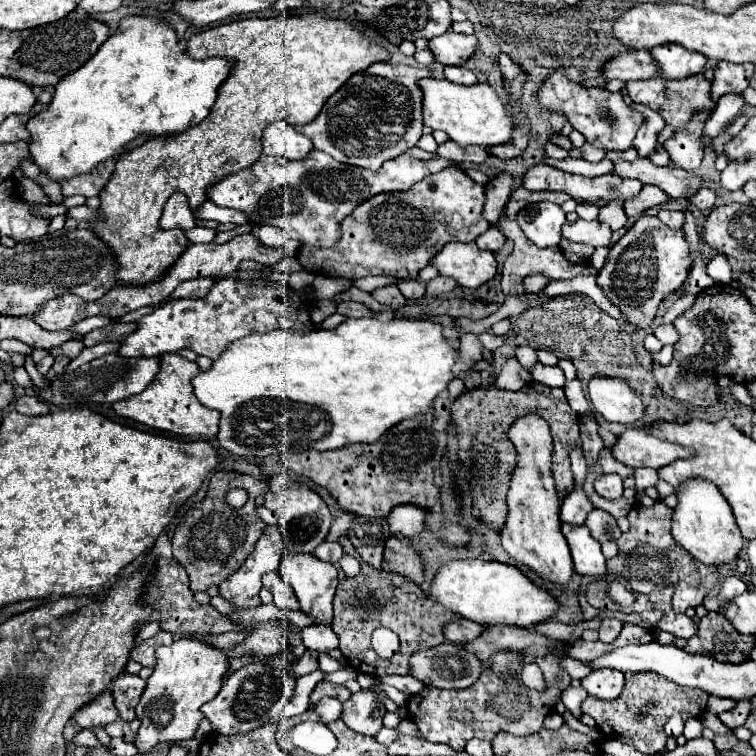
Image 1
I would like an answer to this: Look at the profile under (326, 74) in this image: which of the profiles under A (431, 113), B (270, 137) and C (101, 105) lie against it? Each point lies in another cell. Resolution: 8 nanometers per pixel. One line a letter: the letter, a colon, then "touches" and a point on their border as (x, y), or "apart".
A: apart
B: touches (268, 125)
C: touches (217, 91)

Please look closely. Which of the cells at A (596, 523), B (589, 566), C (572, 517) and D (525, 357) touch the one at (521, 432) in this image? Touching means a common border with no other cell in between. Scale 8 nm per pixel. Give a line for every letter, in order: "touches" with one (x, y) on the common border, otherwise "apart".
A: apart
B: touches (568, 547)
C: touches (559, 511)
D: apart

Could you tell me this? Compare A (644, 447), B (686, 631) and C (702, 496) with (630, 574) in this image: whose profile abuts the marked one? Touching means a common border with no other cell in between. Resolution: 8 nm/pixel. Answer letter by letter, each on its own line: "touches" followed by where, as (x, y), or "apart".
A: apart
B: touches (676, 611)
C: touches (684, 548)

